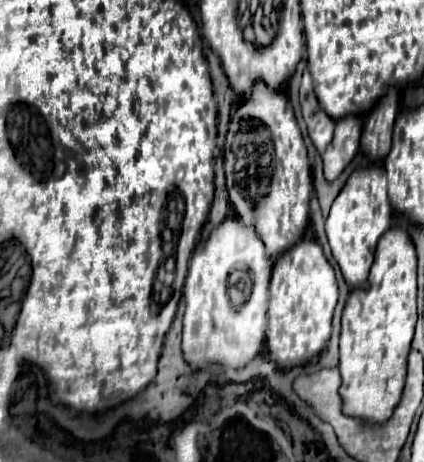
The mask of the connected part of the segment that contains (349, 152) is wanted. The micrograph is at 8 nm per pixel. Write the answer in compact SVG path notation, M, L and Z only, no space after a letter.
M344 116L336 122L336 134L332 144L322 154L324 160L324 176L326 180L336 180L336 176L350 164L354 158L362 132L362 118L360 116Z

